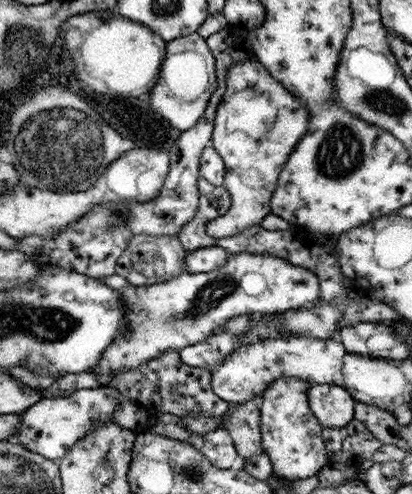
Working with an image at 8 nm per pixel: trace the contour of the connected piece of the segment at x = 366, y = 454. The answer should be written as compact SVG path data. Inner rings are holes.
M355 417L342 427L322 428L321 438L327 462L346 465L350 470L358 470L361 462L369 460L373 452L382 445Z

